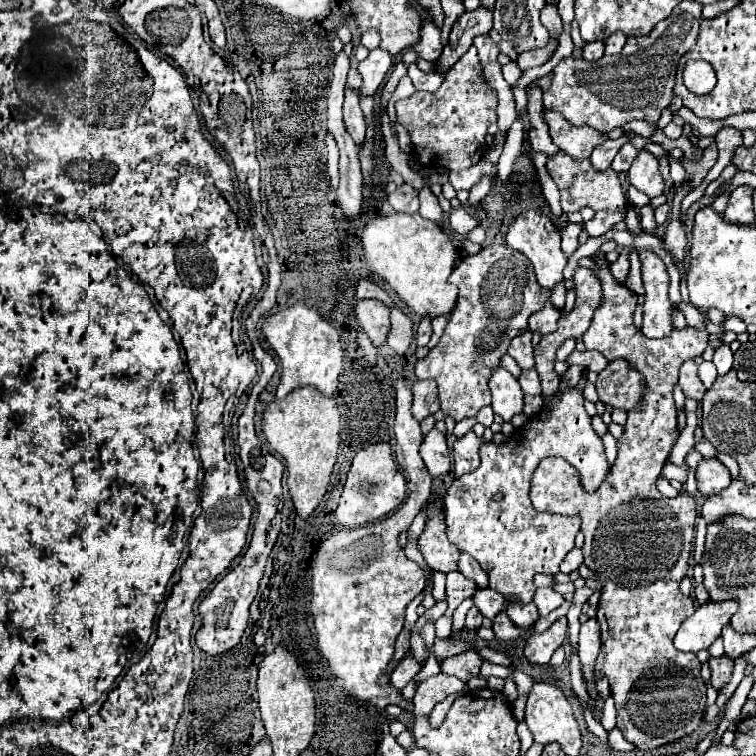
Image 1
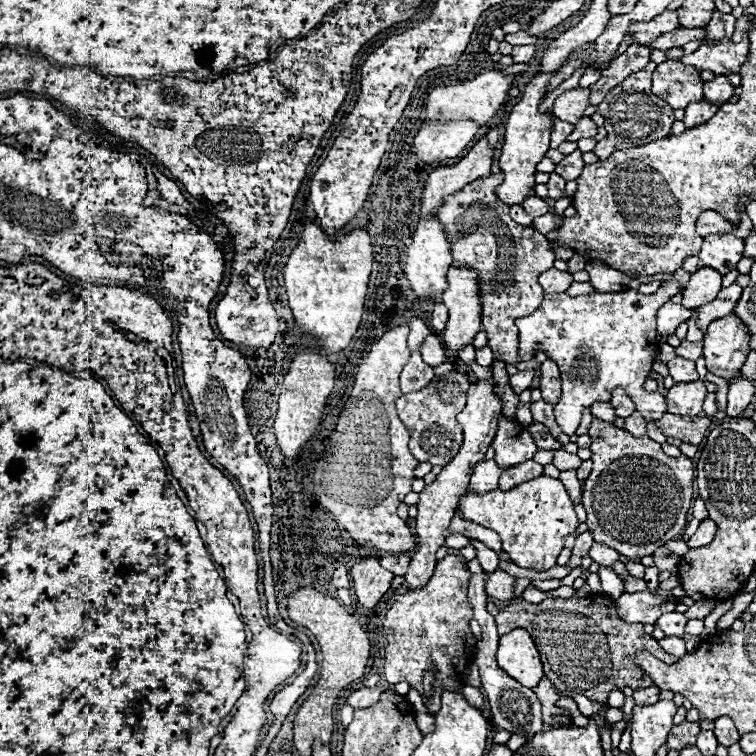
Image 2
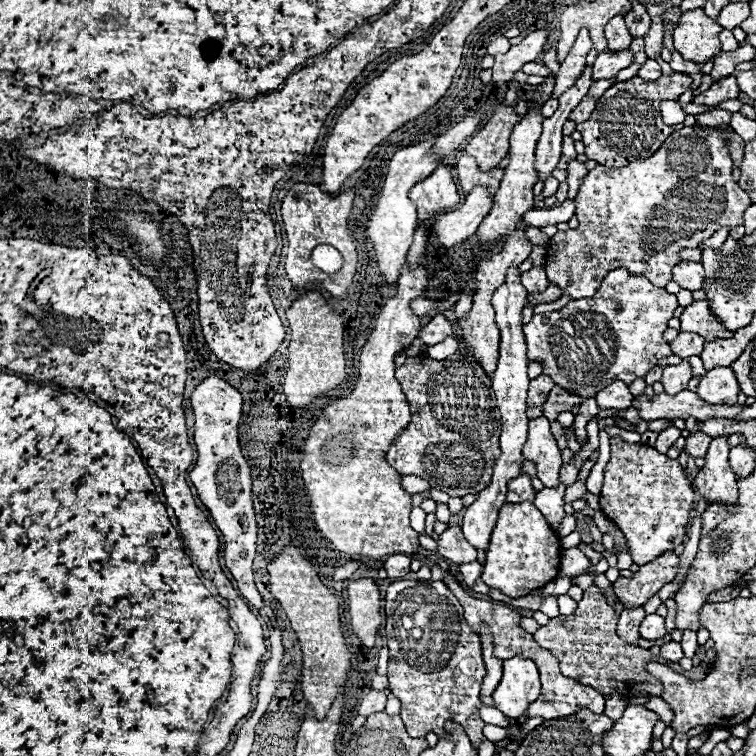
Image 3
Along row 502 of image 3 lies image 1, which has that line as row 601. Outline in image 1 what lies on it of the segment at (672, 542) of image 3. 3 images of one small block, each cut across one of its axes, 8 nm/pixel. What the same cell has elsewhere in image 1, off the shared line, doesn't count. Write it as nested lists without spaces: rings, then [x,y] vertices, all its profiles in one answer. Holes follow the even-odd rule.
[[[596,252],[596,254],[592,254],[590,258],[592,258],[592,262],[596,264],[596,266],[592,268],[592,272],[594,272],[594,276],[600,280],[600,284],[602,284],[602,300],[600,300],[598,310],[594,312],[594,318],[592,318],[590,328],[586,330],[586,334],[582,336],[582,340],[584,340],[586,348],[598,350],[608,362],[622,358],[622,360],[630,362],[630,366],[632,366],[634,370],[638,370],[638,372],[644,376],[644,386],[646,386],[646,388],[644,388],[644,392],[642,392],[642,406],[628,412],[628,420],[626,420],[626,424],[624,424],[624,434],[622,434],[622,438],[616,442],[616,446],[618,446],[618,458],[616,458],[614,466],[610,468],[606,480],[600,484],[600,488],[598,488],[594,494],[586,494],[586,492],[582,490],[582,486],[580,486],[580,482],[578,482],[578,472],[576,472],[566,460],[562,460],[562,458],[546,458],[546,460],[540,462],[538,470],[534,472],[532,488],[530,488],[530,500],[532,500],[532,504],[534,504],[536,510],[552,512],[552,514],[554,514],[554,512],[566,512],[566,514],[570,514],[570,516],[576,514],[576,516],[582,518],[582,532],[584,532],[584,536],[586,536],[586,542],[584,542],[584,548],[582,548],[582,552],[584,552],[584,564],[586,564],[592,572],[596,572],[596,576],[604,582],[604,590],[602,590],[600,604],[598,604],[598,616],[596,616],[596,618],[598,618],[598,624],[600,624],[600,628],[602,628],[602,652],[600,652],[598,662],[596,662],[596,676],[606,674],[606,678],[608,678],[608,682],[610,682],[610,690],[612,690],[612,696],[614,696],[614,702],[616,702],[616,708],[618,708],[618,728],[622,730],[624,738],[626,738],[630,744],[634,744],[636,750],[654,750],[654,748],[660,748],[660,746],[664,746],[664,744],[668,744],[668,742],[676,742],[676,740],[680,740],[680,738],[692,734],[692,732],[700,726],[702,716],[704,716],[704,708],[706,708],[706,684],[704,684],[704,680],[702,680],[702,676],[700,676],[700,660],[696,658],[696,654],[680,652],[680,650],[676,650],[674,644],[672,644],[672,638],[674,638],[674,634],[678,632],[678,628],[682,626],[682,622],[684,622],[690,614],[696,612],[694,600],[692,600],[690,596],[684,596],[684,594],[678,590],[680,580],[682,580],[682,578],[686,576],[686,572],[688,572],[688,560],[690,560],[690,550],[692,550],[692,540],[694,540],[694,530],[696,530],[696,516],[698,516],[698,514],[696,514],[696,502],[694,502],[694,498],[688,496],[688,494],[678,494],[676,498],[666,498],[666,496],[662,496],[662,494],[658,492],[658,488],[656,488],[656,478],[660,476],[660,472],[662,472],[662,468],[664,468],[664,464],[666,464],[666,460],[668,460],[668,456],[670,456],[670,450],[672,450],[672,446],[676,444],[678,434],[680,434],[680,432],[678,432],[678,422],[676,422],[674,398],[672,398],[672,388],[674,388],[676,382],[678,382],[678,370],[680,370],[682,362],[692,360],[692,358],[696,358],[696,356],[702,356],[702,352],[706,350],[706,344],[708,344],[708,332],[706,332],[706,330],[696,330],[696,328],[686,326],[684,330],[672,330],[672,334],[670,334],[668,338],[662,338],[662,340],[650,340],[650,338],[646,338],[646,336],[644,336],[642,332],[638,332],[638,330],[634,328],[634,324],[632,324],[632,314],[634,314],[634,310],[636,310],[636,294],[634,294],[632,290],[628,290],[626,286],[622,286],[622,284],[618,284],[618,282],[614,280],[614,276],[612,276],[610,270],[608,270],[608,262],[606,262],[604,254]]]

